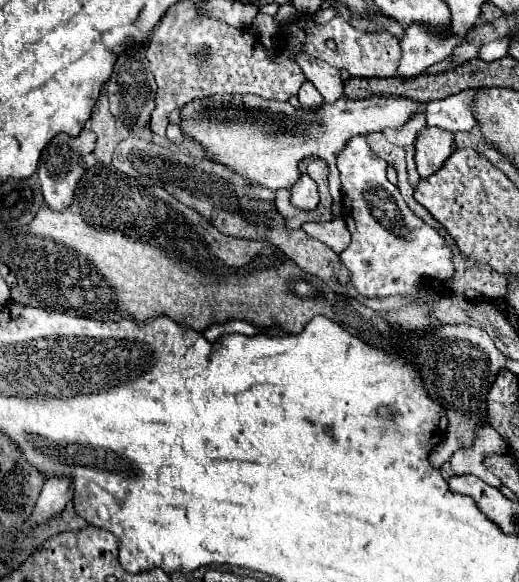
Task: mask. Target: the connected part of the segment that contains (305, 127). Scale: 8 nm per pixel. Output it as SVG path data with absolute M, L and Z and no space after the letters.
M220 95L220 97L206 97L200 101L192 101L188 105L182 107L182 131L186 137L194 139L196 143L200 143L206 149L206 155L216 161L222 163L226 167L230 167L232 171L240 173L242 177L248 177L250 181L268 187L268 189L290 189L298 177L298 163L306 157L322 157L329 167L329 191L333 198L332 212L334 217L342 217L343 207L341 204L341 182L339 172L336 167L336 153L344 147L344 143L354 137L354 135L368 135L372 131L382 131L386 127L392 129L400 129L414 113L418 113L424 105L416 103L416 101L408 101L408 97L400 99L400 97L370 97L370 99L340 99L336 103L324 103L320 109L316 111L308 111L308 109L294 109L290 103L280 103L280 101L266 101L260 99L256 95Z

